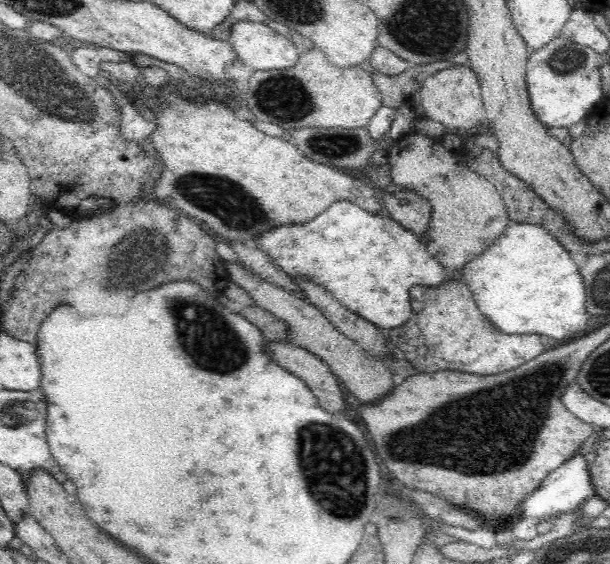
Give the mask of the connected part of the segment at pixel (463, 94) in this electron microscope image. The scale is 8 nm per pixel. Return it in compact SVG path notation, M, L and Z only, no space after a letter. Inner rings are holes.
M469 65L453 66L430 75L422 84L420 102L426 118L439 121L447 128L472 129L486 127L486 110L481 95L481 83Z

